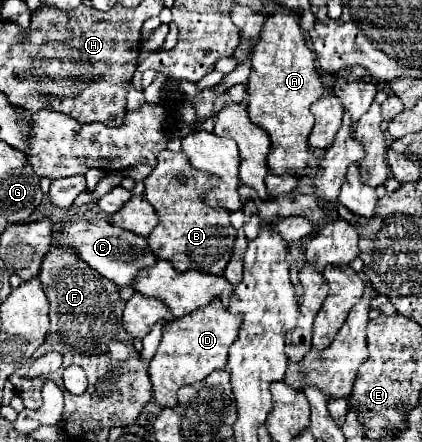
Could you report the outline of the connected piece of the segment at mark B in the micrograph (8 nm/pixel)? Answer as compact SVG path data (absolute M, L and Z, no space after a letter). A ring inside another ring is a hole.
M168 149L160 151L158 165L144 179L144 197L160 215L160 223L150 233L148 245L160 259L170 261L176 271L196 269L208 273L224 273L224 267L232 255L236 231L230 225L228 209L210 207L202 197L202 193L212 191L216 183L216 175L194 169L184 153L172 153ZM180 177L184 177L186 183L180 183Z

